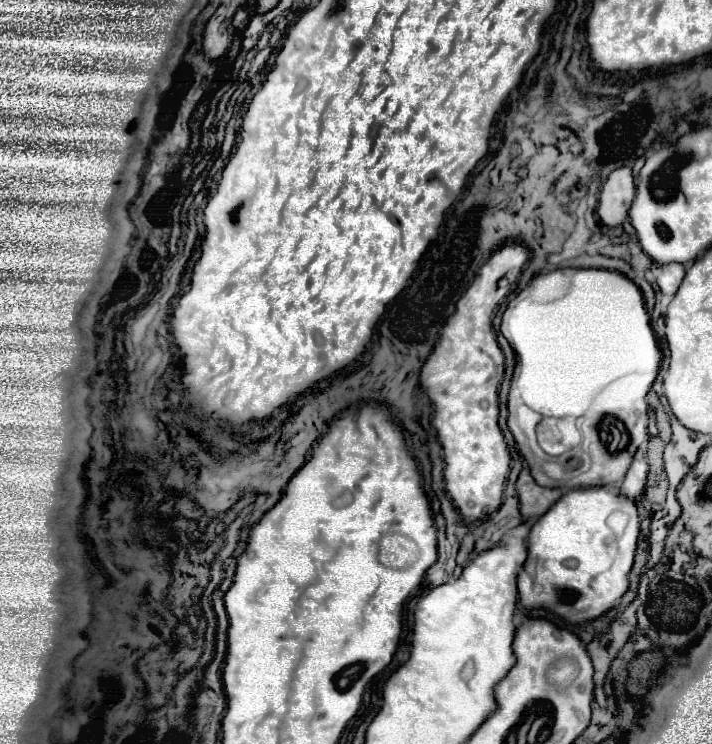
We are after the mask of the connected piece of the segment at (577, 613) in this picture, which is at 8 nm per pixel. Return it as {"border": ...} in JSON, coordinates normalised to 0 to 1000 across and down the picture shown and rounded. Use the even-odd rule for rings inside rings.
{"border":[[[861,653],[850,656],[810,656],[788,667],[746,710],[743,715],[743,745],[729,772],[729,812],[740,820],[765,817],[794,836],[819,839],[847,828],[855,817],[883,790],[883,766],[889,761],[895,723],[897,723],[897,688],[889,672],[869,667],[869,659]],[[794,753],[810,753],[810,763],[796,763]]]}

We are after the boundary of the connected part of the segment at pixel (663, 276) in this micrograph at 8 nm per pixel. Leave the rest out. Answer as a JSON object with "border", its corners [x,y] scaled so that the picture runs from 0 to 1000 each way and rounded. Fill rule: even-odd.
{"border":[[[937,355],[937,358],[928,360],[928,368],[923,371],[923,382],[926,382],[931,395],[945,398],[956,384],[959,371],[962,371],[962,358],[959,355]]]}

